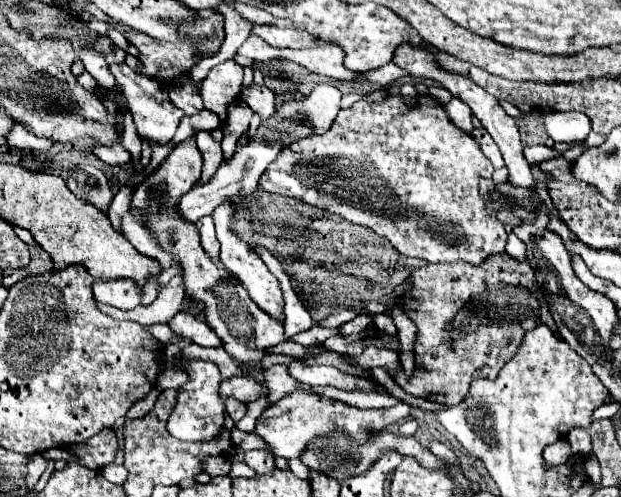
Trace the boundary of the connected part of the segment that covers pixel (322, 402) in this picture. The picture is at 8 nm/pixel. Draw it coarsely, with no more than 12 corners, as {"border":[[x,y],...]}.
{"border":[[296,391],[262,411],[254,433],[294,459],[312,437],[346,431],[366,443],[410,405],[356,409]]}

